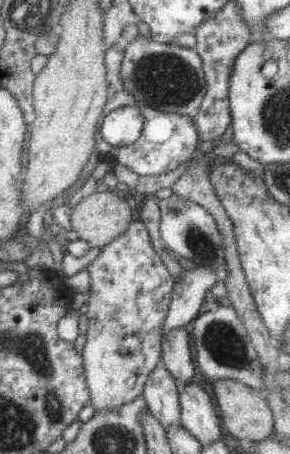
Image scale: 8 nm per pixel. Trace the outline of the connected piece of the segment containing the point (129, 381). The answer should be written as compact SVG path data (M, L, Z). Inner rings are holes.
M141 219L132 220L125 232L115 237L109 244L102 246L100 253L88 264L90 287L86 318L88 326L86 340L82 350L82 365L84 368L85 382L90 394L91 406L95 411L121 406L141 396L142 390L151 371L160 361L161 356L161 326L168 311L171 300L174 280L167 273L167 268L153 251L147 229ZM123 336L139 338L139 348L135 352L122 352L119 342Z

